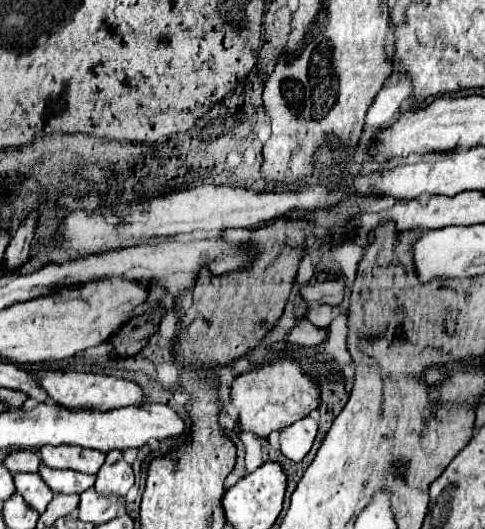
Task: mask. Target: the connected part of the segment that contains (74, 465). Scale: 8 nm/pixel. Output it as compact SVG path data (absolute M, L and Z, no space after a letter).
M43 446L39 448L43 464L49 468L69 468L85 474L97 474L105 462L105 454L83 446Z

